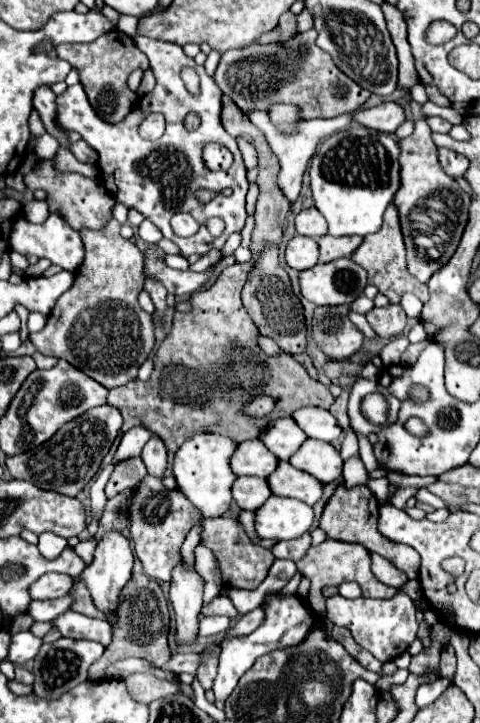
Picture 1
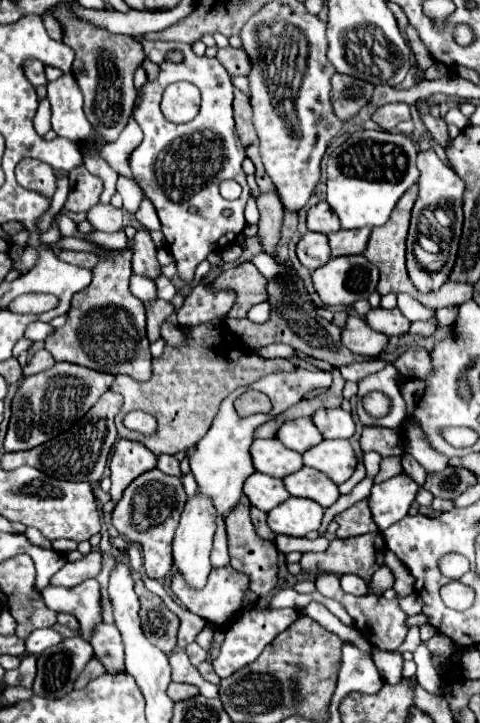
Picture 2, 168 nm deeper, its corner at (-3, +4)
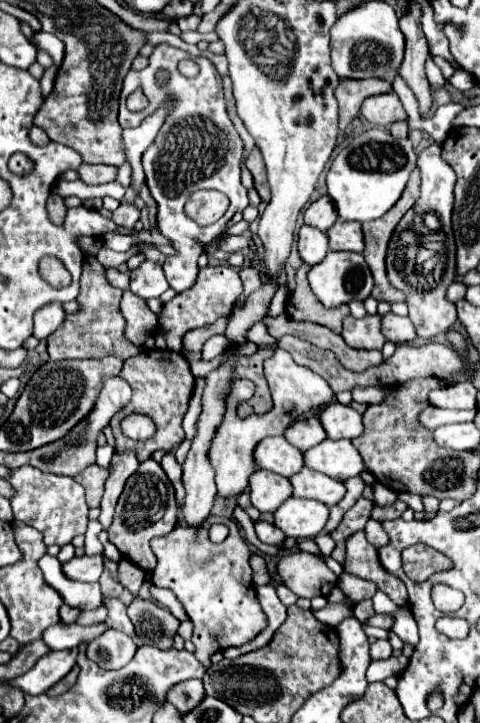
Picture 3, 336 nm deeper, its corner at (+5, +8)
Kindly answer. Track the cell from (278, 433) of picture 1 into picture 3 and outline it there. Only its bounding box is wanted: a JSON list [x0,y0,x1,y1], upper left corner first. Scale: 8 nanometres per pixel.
[284,416,326,452]

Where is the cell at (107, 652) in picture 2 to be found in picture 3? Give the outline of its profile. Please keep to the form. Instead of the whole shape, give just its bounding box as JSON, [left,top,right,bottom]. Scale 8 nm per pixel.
[88,628,136,670]

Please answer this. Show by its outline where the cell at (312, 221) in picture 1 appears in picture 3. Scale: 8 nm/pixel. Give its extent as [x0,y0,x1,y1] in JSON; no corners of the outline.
[304,196,338,232]

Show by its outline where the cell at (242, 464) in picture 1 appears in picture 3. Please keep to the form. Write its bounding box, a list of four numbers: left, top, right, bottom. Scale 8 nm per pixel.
[254,436,304,478]

